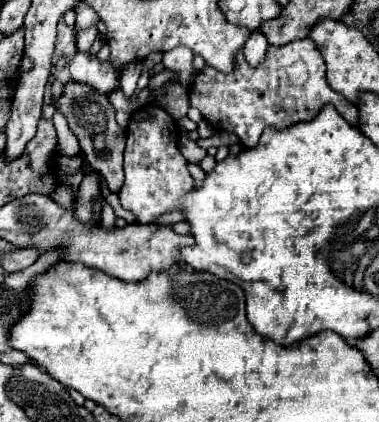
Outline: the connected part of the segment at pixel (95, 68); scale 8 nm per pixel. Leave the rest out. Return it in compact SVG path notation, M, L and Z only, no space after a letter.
M76 53L70 61L72 81L92 87L98 95L110 95L120 85L120 73L110 61L98 61L98 57L88 53Z

